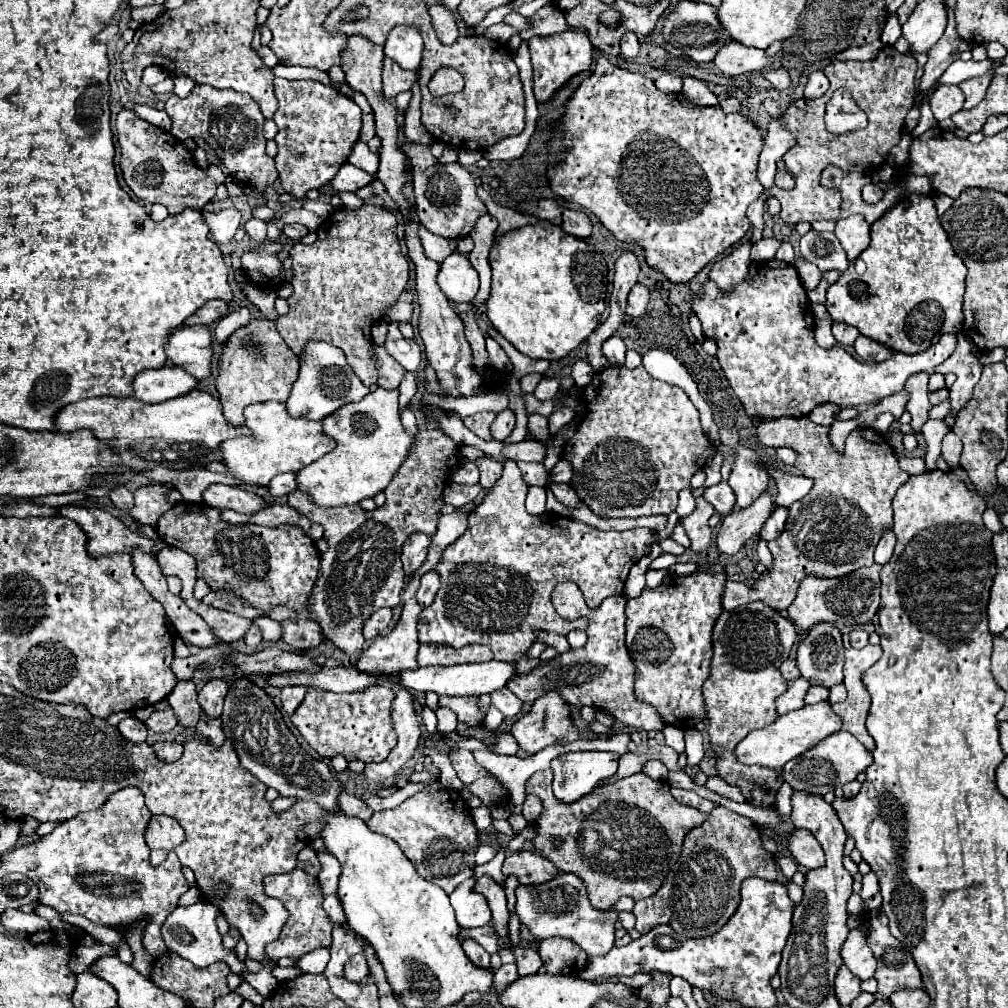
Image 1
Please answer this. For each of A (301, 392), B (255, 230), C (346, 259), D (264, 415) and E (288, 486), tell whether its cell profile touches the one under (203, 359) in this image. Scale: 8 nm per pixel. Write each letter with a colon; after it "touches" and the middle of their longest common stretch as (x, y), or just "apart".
A: apart
B: apart
C: apart
D: apart
E: apart

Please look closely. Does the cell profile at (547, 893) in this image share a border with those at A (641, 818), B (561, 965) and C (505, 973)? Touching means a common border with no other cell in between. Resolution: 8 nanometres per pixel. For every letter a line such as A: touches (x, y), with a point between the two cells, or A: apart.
A: touches (585, 890)
B: touches (568, 939)
C: apart

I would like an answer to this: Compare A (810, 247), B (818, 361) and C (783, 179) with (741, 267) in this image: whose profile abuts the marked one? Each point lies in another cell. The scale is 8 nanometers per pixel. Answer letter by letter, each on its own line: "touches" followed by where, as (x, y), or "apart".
A: apart
B: touches (734, 286)
C: apart

